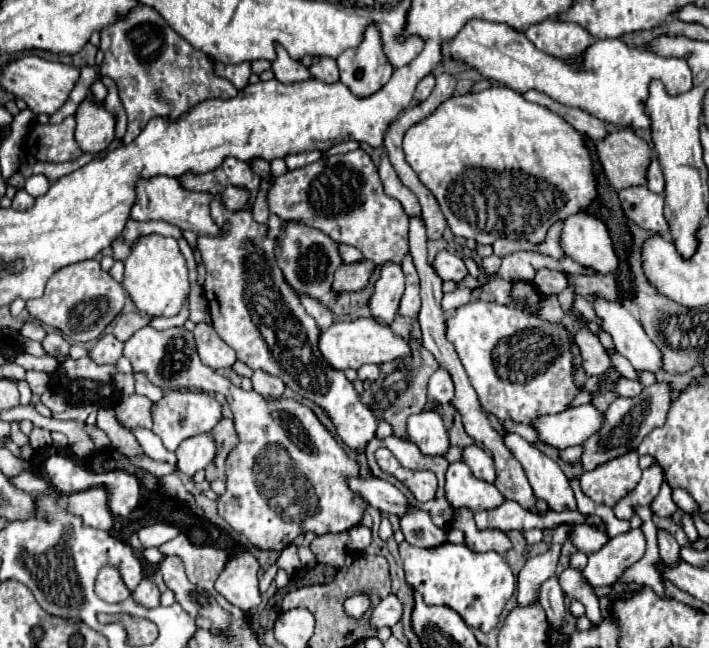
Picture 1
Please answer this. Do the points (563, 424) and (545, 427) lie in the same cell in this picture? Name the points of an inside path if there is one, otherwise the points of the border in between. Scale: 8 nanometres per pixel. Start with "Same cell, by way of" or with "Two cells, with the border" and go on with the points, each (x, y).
Same cell, by way of (554, 427)

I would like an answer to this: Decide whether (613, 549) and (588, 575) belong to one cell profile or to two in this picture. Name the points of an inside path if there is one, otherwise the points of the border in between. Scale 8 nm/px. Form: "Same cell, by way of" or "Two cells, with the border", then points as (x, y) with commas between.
Same cell, by way of (592, 565)

